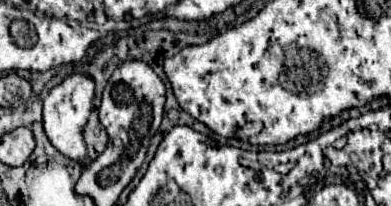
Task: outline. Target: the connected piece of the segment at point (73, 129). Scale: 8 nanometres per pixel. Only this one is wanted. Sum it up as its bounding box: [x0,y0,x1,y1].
[43,74,95,164]

